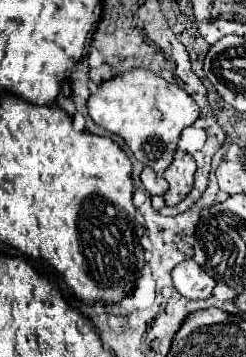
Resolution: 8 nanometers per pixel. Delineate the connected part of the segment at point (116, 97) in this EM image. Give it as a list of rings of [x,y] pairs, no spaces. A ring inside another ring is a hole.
[[[136,68],[100,84],[88,100],[88,114],[96,126],[118,134],[136,160],[154,172],[164,172],[172,164],[180,132],[196,122],[200,108],[180,86],[166,82],[150,70]]]

